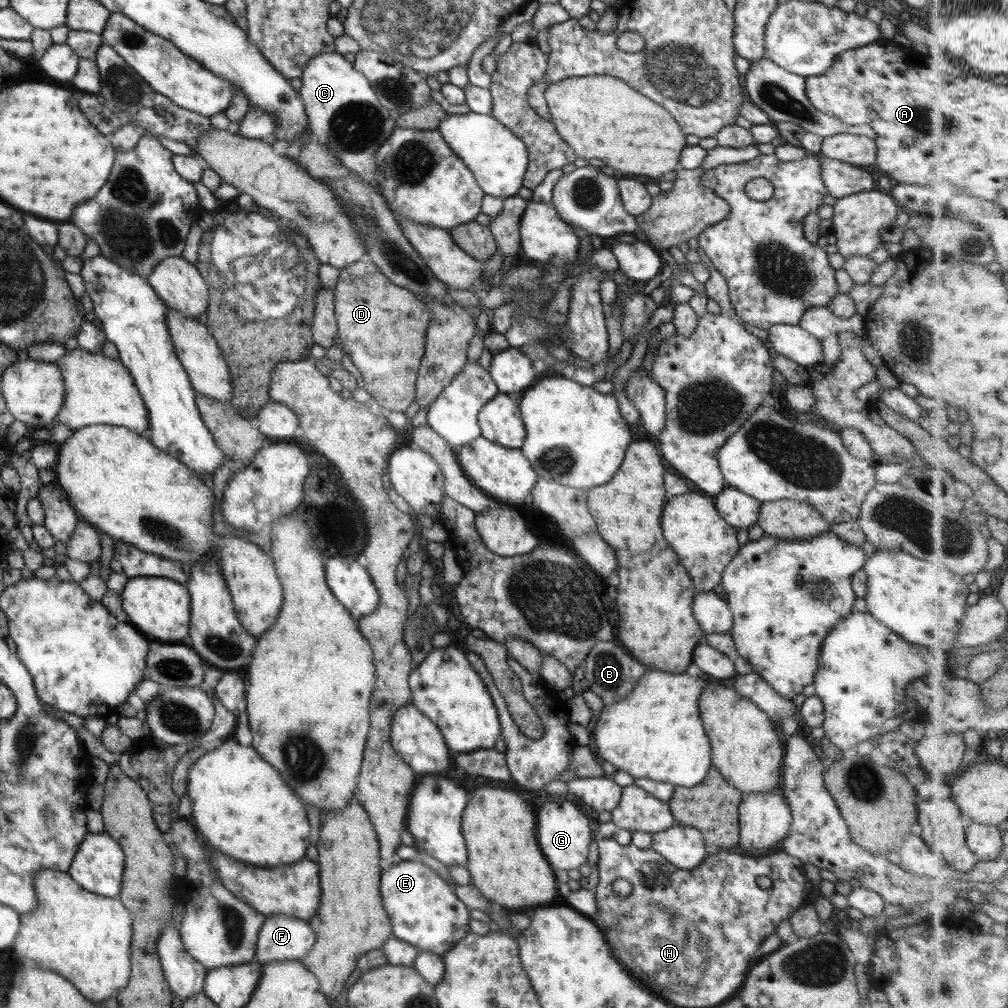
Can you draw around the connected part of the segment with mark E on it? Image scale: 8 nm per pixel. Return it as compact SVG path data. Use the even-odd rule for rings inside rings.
M396 860L383 867L380 873L380 897L382 907L388 916L392 935L421 951L442 957L451 947L469 931L469 908L465 907L449 885L435 871L422 862Z

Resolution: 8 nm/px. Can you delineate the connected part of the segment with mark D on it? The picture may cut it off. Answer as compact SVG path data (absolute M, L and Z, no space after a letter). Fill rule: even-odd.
M362 259L340 269L333 288L333 311L339 348L347 354L361 374L363 389L373 398L382 411L410 413L415 400L415 383L423 356L425 331L431 318L429 309L411 291L389 282L369 259Z

